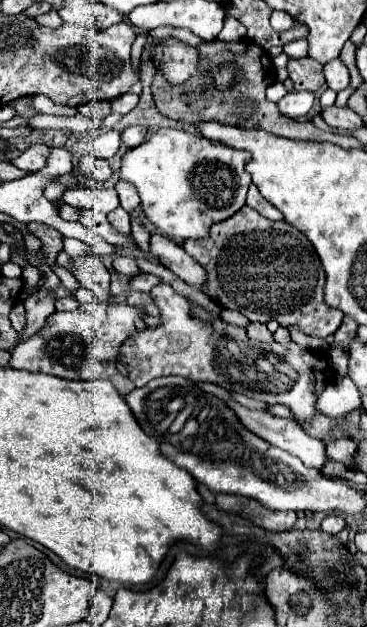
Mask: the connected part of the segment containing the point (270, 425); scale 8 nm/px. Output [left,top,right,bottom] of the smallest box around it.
[225,401,327,469]

